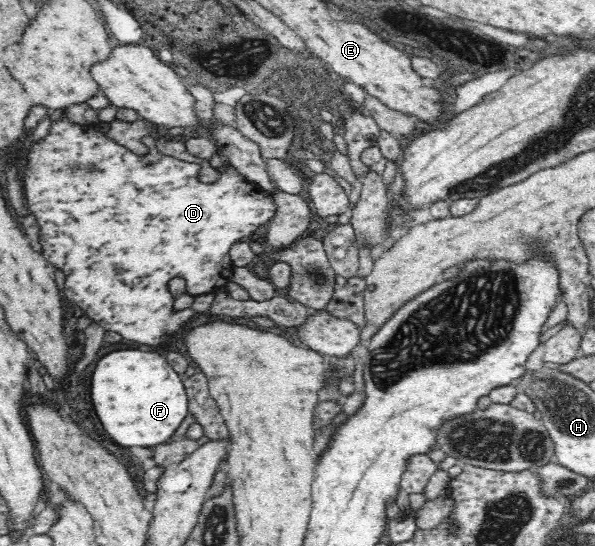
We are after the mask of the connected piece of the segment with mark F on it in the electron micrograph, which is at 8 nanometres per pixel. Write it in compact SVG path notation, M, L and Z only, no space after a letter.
M124 349L124 351L112 351L106 357L102 357L92 373L90 381L90 397L94 411L98 419L102 421L106 433L124 447L147 447L164 443L174 429L180 425L180 421L186 417L186 391L182 387L180 377L176 371L166 363L166 359L156 351L138 351L138 349Z

